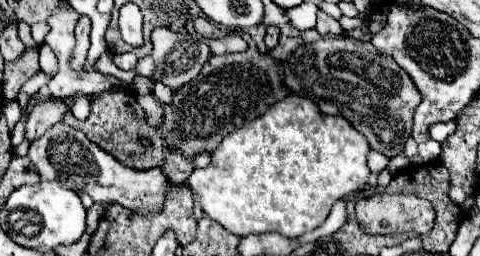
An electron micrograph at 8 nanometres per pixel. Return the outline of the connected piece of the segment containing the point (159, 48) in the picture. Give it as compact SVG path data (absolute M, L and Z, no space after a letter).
M158 27L152 31L152 59L154 59L154 77L136 77L134 79L134 87L140 95L144 93L152 93L154 91L154 81L162 81L166 87L170 87L172 91L182 89L186 83L190 83L194 77L198 77L198 73L202 71L202 65L208 61L210 57L210 49L204 41L172 41L172 35L162 33L162 29L166 27Z

